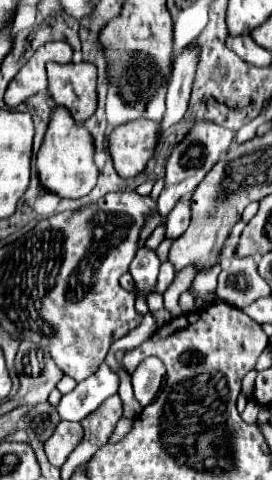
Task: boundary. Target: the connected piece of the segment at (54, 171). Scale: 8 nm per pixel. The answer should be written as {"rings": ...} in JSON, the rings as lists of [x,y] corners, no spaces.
{"rings":[[[55,105],[51,109],[51,119],[45,139],[35,159],[43,187],[59,197],[71,197],[71,199],[79,199],[91,193],[99,175],[93,155],[95,155],[95,143],[91,133],[81,123],[77,123],[63,105]]]}

